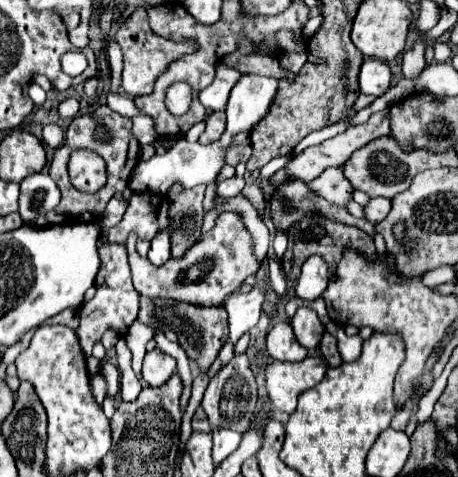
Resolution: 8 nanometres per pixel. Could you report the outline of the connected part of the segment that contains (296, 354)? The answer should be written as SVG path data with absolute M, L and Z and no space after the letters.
M288 321L276 323L266 337L266 351L276 361L302 361L308 351L296 341Z

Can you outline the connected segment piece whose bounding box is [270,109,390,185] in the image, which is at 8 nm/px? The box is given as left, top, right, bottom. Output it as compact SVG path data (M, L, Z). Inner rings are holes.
M384 109L384 111L380 111L380 113L370 115L370 119L368 119L366 123L362 123L362 125L350 127L350 129L346 129L344 133L340 133L340 135L336 135L336 137L320 143L320 145L306 147L306 149L304 149L300 155L296 155L284 169L276 171L270 181L272 181L272 185L282 183L280 179L288 179L288 177L298 177L298 179L302 179L302 181L312 181L312 179L316 179L324 169L328 169L328 167L332 167L332 165L342 165L342 163L352 155L352 151L360 149L362 145L366 145L368 141L372 141L372 139L376 139L376 137L388 135L388 133L390 133L390 121L388 121L388 109Z

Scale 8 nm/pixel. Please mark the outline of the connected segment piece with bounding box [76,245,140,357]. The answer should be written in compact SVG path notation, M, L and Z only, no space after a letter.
M100 245L98 253L102 259L102 265L96 275L96 295L92 301L88 301L80 307L80 315L78 315L80 327L76 331L86 357L92 355L92 345L96 341L100 341L102 333L108 327L112 327L118 335L126 335L128 327L134 323L134 319L138 315L138 301L140 301L140 295L132 285L126 247L124 245Z

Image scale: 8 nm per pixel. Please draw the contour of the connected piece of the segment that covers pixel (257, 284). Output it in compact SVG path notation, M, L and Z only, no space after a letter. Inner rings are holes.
M268 277L262 281L254 281L254 289L248 295L230 295L224 301L224 309L228 311L228 327L230 327L230 341L236 343L244 333L248 333L260 319L264 289Z

